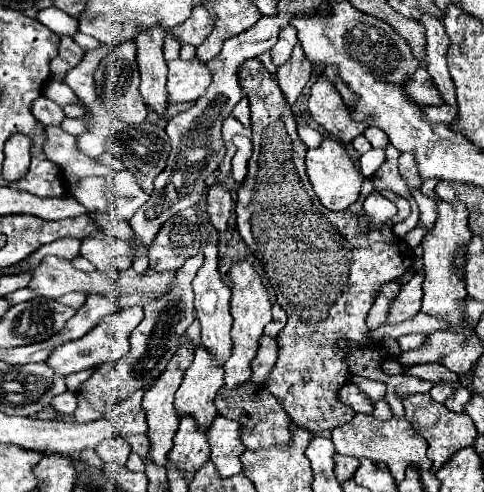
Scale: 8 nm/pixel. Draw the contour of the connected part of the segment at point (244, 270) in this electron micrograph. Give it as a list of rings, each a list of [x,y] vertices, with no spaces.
[[[235,261],[231,267],[231,315],[233,315],[233,353],[227,359],[225,367],[225,387],[233,389],[251,377],[251,359],[255,357],[259,349],[259,337],[263,335],[265,325],[271,321],[271,301],[269,291],[261,283],[261,277],[257,275],[255,267],[249,261]]]

